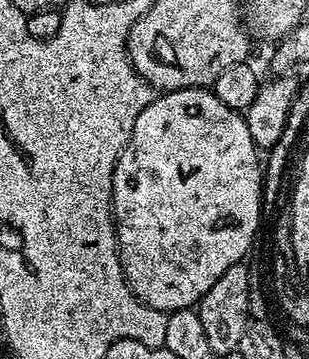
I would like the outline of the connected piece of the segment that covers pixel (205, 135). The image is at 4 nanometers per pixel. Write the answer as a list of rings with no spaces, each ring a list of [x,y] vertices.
[[[207,88],[193,90],[173,90],[160,93],[148,106],[141,116],[137,116],[137,124],[133,124],[133,132],[121,152],[113,172],[113,196],[111,208],[115,224],[115,240],[119,247],[119,262],[123,266],[123,275],[127,277],[127,284],[141,302],[151,306],[154,310],[170,312],[186,310],[194,307],[221,280],[229,268],[242,263],[255,242],[255,233],[259,230],[259,213],[265,210],[263,205],[263,172],[261,154],[257,149],[253,136],[249,136],[247,119],[238,110],[225,108],[221,100]]]

